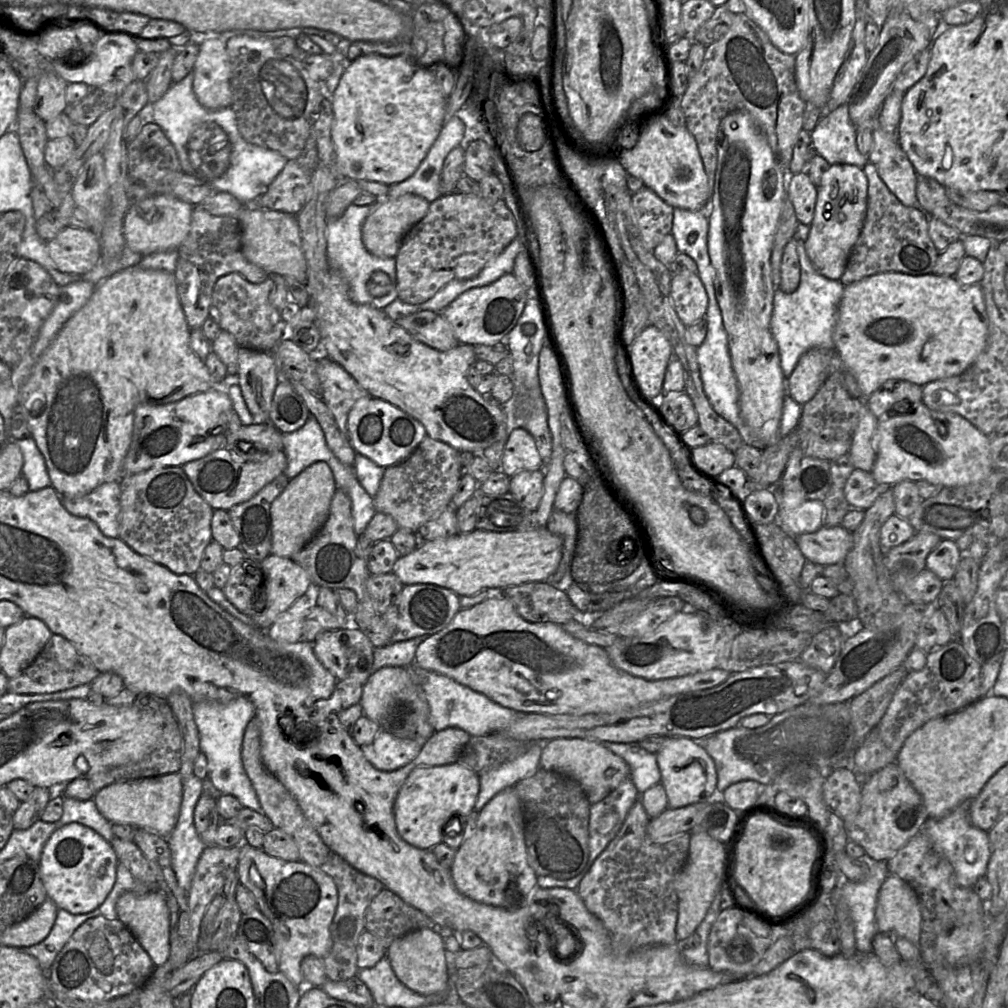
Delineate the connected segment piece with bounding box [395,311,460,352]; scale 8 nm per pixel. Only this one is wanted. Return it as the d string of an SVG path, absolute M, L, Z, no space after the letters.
M419 311L403 316L395 323L416 340L441 352L449 351L460 344L440 312Z

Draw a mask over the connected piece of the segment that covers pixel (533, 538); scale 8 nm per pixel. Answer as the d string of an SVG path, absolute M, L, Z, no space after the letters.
M530 528L518 532L474 530L467 534L429 541L410 554L398 557L392 573L405 585L433 584L451 590L459 597L472 596L481 591L503 591L529 582L545 582L553 575L562 559L563 540L547 528Z

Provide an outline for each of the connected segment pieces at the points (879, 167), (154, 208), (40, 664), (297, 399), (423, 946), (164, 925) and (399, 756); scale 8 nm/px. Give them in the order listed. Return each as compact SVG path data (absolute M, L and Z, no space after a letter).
M874 122L873 145L868 156L880 178L898 200L907 207L918 207L916 195L917 173L894 139Z
M158 194L132 203L123 220L126 246L143 256L178 249L187 237L194 206L171 194Z
M52 634L42 651L18 677L8 680L8 692L16 694L45 694L91 684L99 675L93 663L83 656L66 638Z
M280 380L273 396L269 423L281 433L301 429L310 412L304 399L293 389L289 381Z
M422 928L395 939L387 956L397 978L409 989L431 995L446 992L449 987L444 939L433 929Z
M153 890L146 894L125 892L116 904L118 919L124 923L149 954L156 966L165 964L170 956L170 911L165 894Z
M380 731L375 740L360 747L365 759L377 770L392 772L412 762L420 753L423 742L395 738Z

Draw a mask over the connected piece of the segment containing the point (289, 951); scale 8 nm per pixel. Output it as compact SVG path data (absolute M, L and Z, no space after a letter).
M244 841L239 846L240 884L251 891L258 909L273 926L279 971L299 987L303 981L302 959L308 955L323 959L333 946L330 925L338 903L336 885L326 873L302 861L274 858Z

